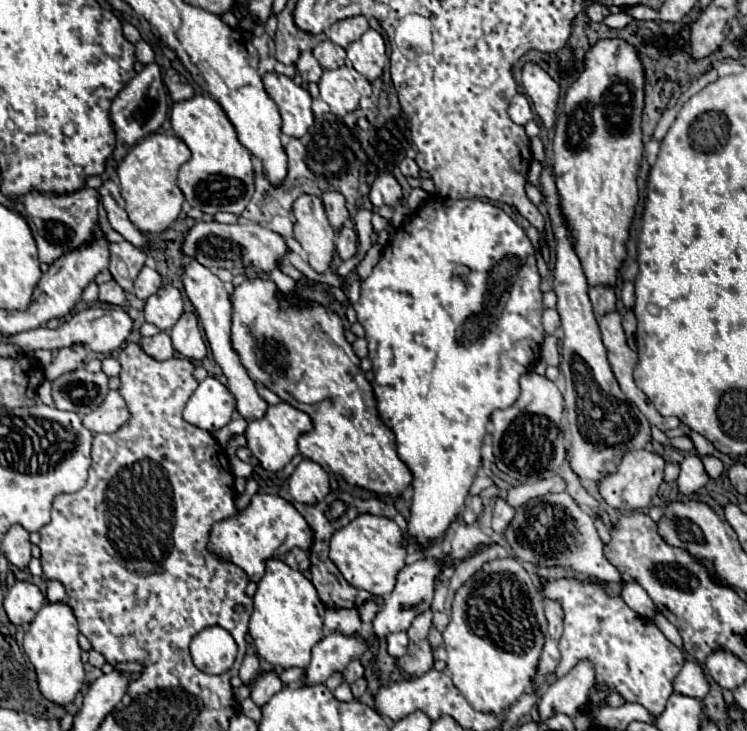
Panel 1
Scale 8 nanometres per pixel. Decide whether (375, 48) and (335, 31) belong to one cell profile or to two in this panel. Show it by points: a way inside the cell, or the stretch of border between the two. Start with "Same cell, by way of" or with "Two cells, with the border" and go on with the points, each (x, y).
Two cells, with the border (346, 49), (350, 44), (352, 44), (352, 42), (356, 42), (356, 40), (359, 40), (371, 28)

